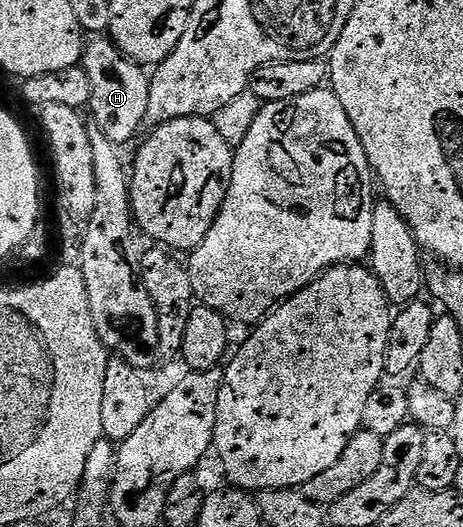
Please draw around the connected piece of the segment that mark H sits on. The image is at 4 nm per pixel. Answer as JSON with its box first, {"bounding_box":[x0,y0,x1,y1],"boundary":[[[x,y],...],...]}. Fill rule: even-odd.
{"bounding_box":[82,36,149,143],"boundary":[[[108,36],[87,39],[82,50],[82,67],[89,78],[90,111],[96,121],[95,129],[112,143],[130,141],[139,132],[140,125],[145,125],[148,116],[149,75],[132,59],[126,58]]]}

